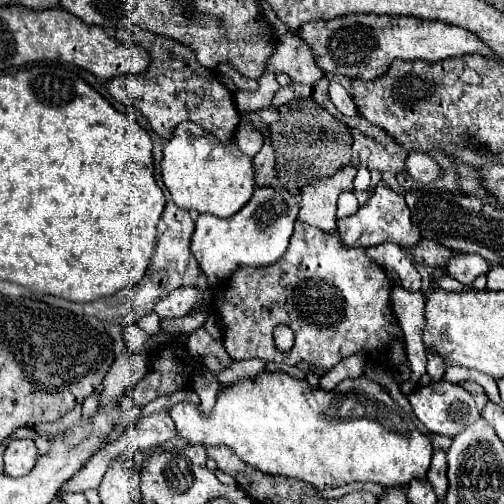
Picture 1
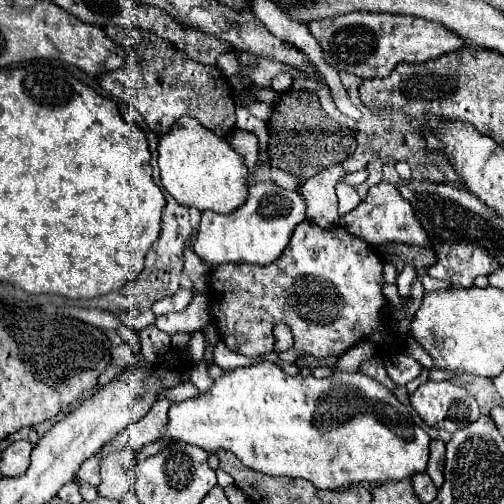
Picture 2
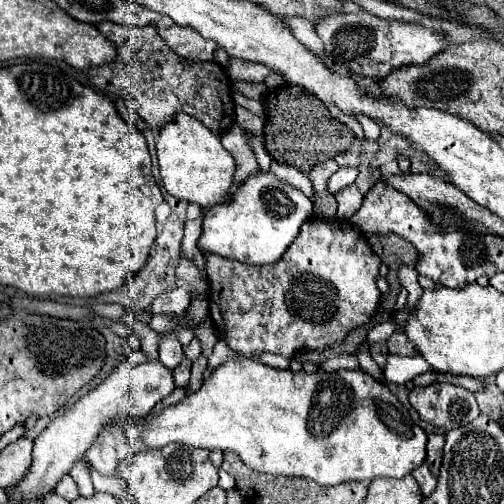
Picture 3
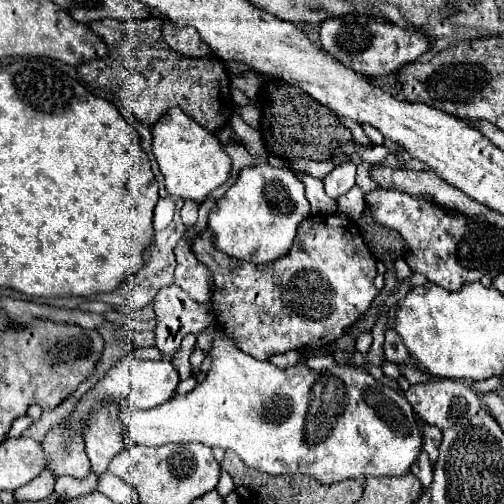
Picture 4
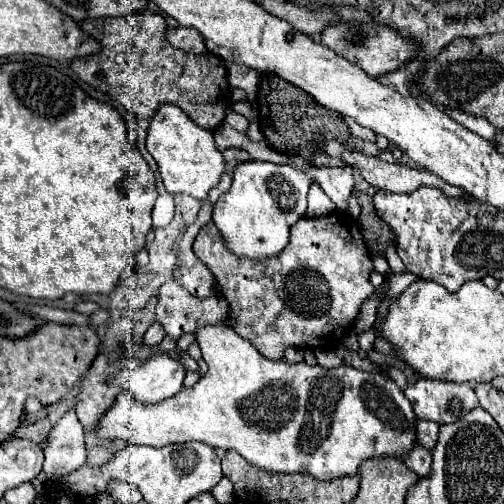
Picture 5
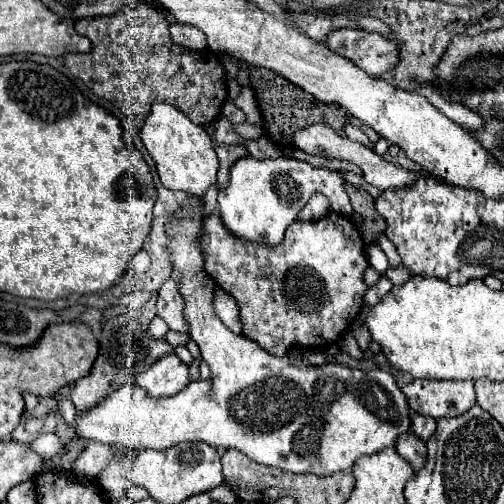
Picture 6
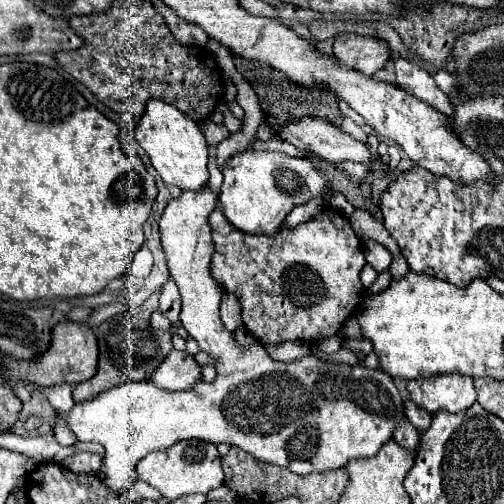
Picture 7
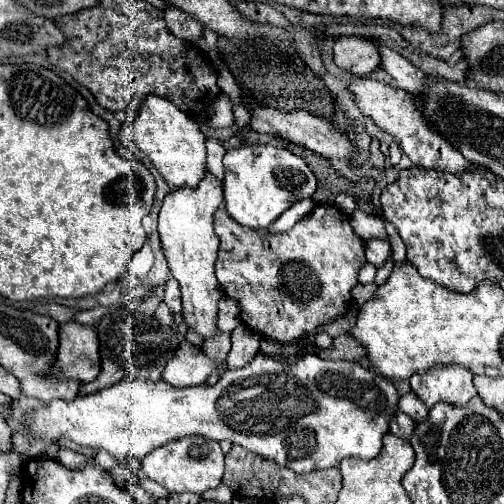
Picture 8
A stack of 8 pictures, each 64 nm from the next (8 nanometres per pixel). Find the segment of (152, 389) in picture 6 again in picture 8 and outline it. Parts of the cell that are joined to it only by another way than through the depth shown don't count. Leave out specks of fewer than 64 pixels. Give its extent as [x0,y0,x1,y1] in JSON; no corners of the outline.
[160,342,216,388]

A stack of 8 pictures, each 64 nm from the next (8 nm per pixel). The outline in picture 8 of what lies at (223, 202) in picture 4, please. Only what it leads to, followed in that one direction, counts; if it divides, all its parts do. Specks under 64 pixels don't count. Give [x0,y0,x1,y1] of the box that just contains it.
[224,144,356,230]

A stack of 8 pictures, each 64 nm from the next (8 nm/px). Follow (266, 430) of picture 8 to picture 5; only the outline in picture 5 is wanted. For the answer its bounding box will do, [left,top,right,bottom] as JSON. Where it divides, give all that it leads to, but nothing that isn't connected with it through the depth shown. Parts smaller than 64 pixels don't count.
[100,324,418,480]

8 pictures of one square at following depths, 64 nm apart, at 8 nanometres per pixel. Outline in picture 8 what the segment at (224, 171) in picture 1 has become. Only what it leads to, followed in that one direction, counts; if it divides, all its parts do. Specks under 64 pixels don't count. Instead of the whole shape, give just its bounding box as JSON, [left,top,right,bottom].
[122,96,206,188]

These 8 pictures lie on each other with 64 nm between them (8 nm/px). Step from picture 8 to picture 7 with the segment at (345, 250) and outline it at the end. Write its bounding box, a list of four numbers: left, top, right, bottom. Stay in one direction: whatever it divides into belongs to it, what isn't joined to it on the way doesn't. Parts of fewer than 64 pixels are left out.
[208,208,366,346]

